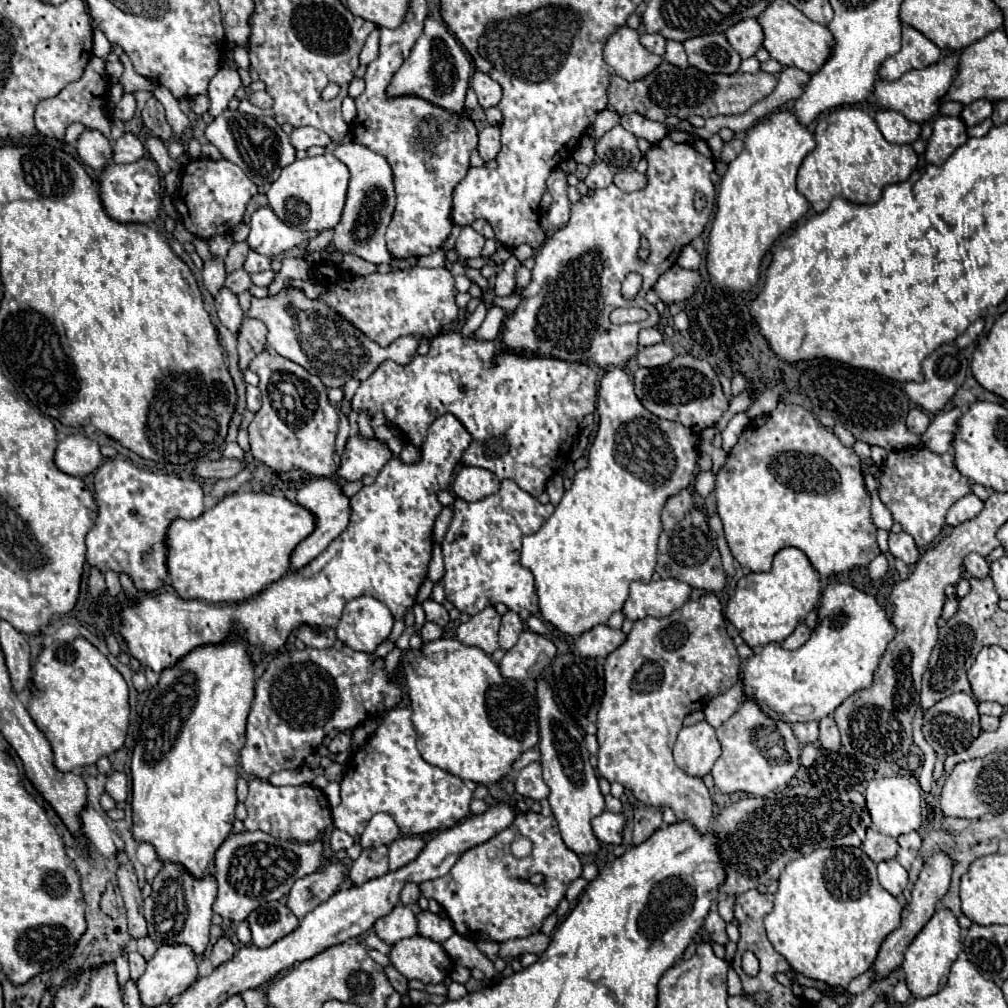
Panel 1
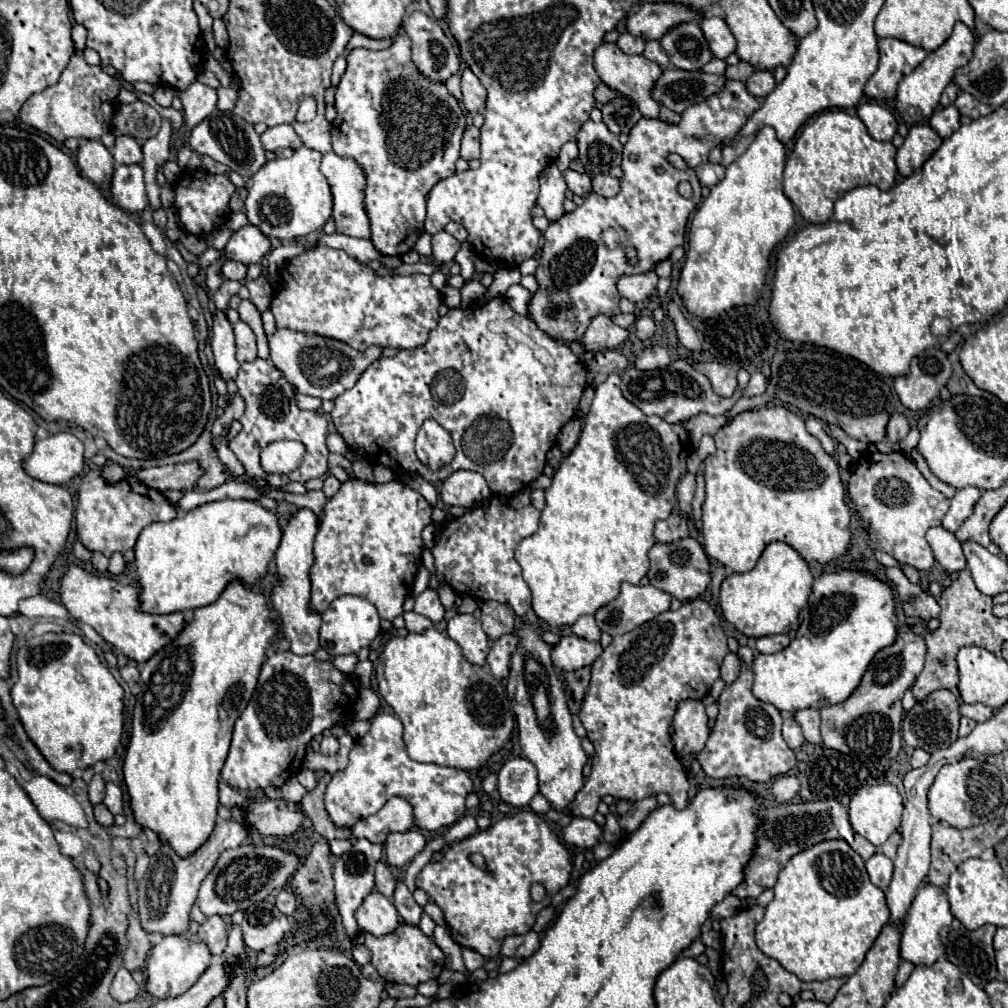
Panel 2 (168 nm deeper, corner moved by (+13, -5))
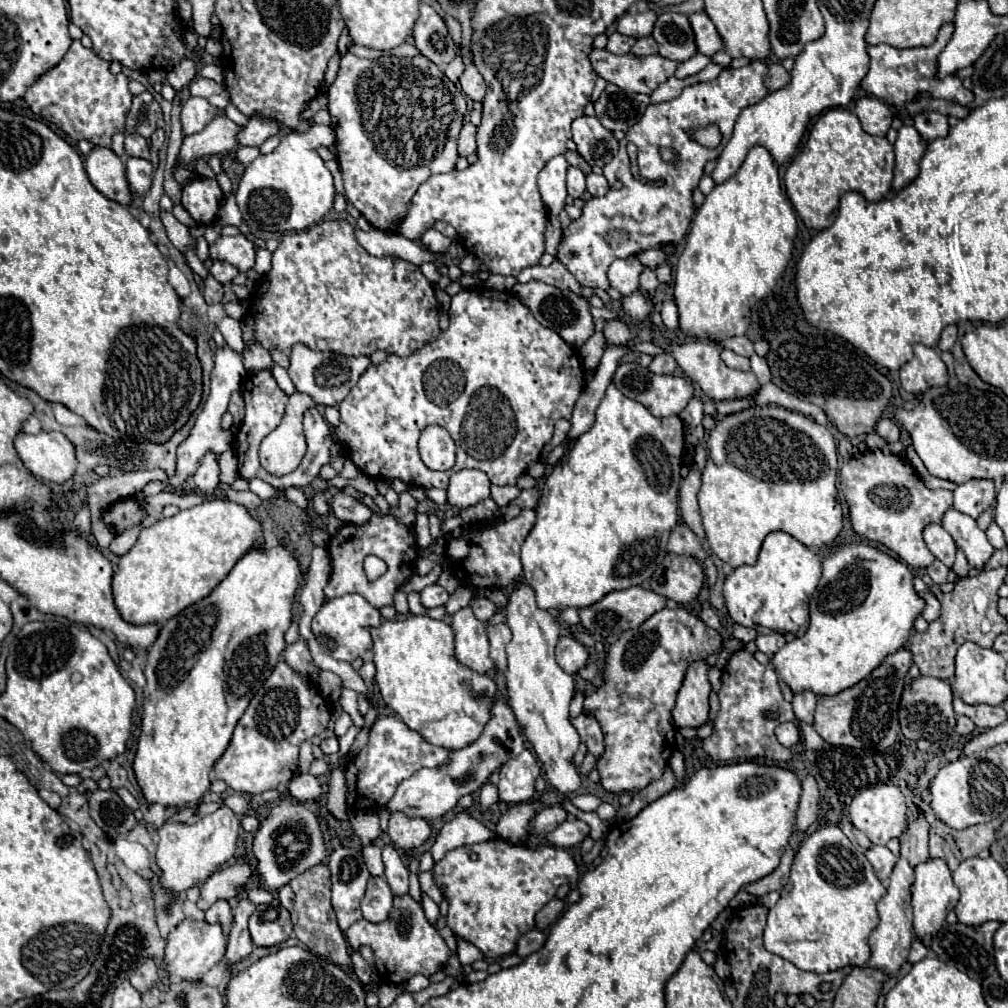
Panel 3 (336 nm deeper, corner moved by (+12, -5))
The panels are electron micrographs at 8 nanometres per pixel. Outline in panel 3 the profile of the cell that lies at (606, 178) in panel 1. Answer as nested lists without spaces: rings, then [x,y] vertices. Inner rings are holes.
[[[569,167],[569,171],[567,171],[567,193],[573,199],[577,199],[585,193],[585,175],[577,167]]]

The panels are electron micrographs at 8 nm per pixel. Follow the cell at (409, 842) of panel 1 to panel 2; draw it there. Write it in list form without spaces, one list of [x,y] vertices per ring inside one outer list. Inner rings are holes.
[[[416,829],[406,831],[406,833],[390,833],[384,843],[386,861],[392,867],[404,867],[424,849],[424,845],[426,841]]]

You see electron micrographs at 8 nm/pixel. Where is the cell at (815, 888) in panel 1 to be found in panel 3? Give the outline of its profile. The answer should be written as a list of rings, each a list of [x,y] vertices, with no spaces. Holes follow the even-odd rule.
[[[825,823],[805,839],[805,843],[799,847],[795,855],[791,877],[781,891],[781,899],[769,911],[767,917],[765,949],[791,961],[803,971],[813,971],[813,973],[827,973],[847,965],[863,967],[871,957],[869,933],[879,923],[877,901],[885,895],[885,891],[887,889],[881,885],[871,863],[863,855],[863,849],[851,843],[845,837],[845,833],[839,829],[839,825]]]

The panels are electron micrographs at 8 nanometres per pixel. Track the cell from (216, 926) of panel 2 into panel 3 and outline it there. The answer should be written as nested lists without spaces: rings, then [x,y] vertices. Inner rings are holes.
[[[217,901],[217,903],[213,903],[213,907],[209,907],[207,911],[205,911],[205,919],[209,921],[209,923],[221,923],[223,925],[223,931],[225,931],[225,935],[229,933],[229,929],[231,929],[231,923],[233,923],[233,913],[231,913],[231,905],[229,905],[229,901]]]

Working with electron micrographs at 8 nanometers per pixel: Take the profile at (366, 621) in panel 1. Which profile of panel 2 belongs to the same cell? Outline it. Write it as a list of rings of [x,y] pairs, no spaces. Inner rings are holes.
[[[342,595],[338,597],[324,613],[322,613],[322,627],[320,627],[320,645],[326,649],[332,657],[336,655],[350,655],[360,653],[362,647],[370,645],[374,637],[380,633],[380,617],[376,607],[354,595]]]

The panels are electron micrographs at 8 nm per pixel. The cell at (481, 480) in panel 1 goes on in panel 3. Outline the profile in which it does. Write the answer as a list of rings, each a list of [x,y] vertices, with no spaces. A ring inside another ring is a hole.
[[[461,469],[451,475],[447,487],[447,503],[455,509],[465,509],[481,503],[489,497],[489,477],[477,469]]]

